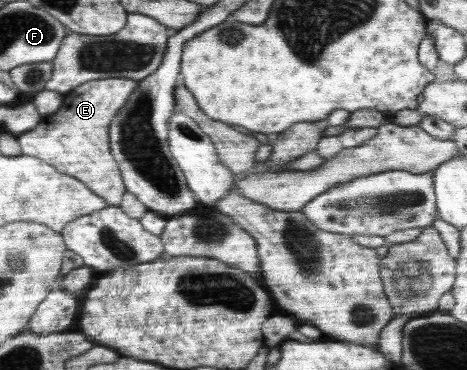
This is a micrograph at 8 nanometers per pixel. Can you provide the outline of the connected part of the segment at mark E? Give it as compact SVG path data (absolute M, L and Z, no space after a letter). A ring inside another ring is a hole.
M119 77L94 80L69 91L57 113L41 118L36 128L17 137L21 154L47 161L61 173L83 181L109 205L119 206L127 186L112 154L109 129L137 86L138 81Z

